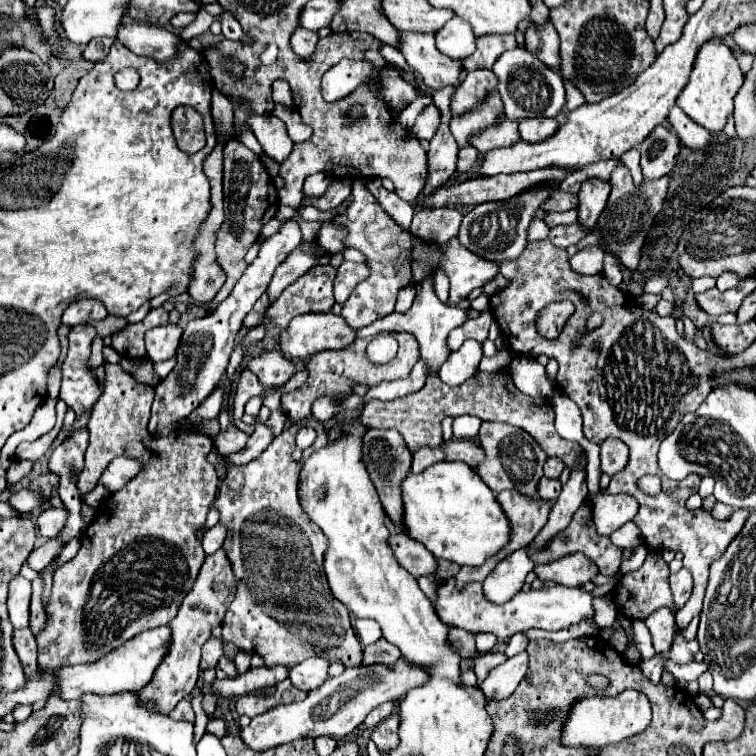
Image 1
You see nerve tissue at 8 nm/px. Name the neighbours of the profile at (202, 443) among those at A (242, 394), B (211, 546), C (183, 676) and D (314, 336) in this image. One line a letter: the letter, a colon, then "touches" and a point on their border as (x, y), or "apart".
A: apart
B: touches (202, 545)
C: touches (189, 590)
D: apart

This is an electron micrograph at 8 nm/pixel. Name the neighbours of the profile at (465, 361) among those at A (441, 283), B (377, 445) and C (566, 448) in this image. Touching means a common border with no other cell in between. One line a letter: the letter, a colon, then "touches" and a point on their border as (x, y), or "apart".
A: apart
B: apart
C: touches (456, 385)

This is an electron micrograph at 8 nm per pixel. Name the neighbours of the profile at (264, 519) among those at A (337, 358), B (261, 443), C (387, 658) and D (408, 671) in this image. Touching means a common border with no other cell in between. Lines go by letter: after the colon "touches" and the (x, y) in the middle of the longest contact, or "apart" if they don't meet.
A: touches (303, 420)
B: touches (253, 458)
C: touches (362, 655)
D: touches (353, 666)

